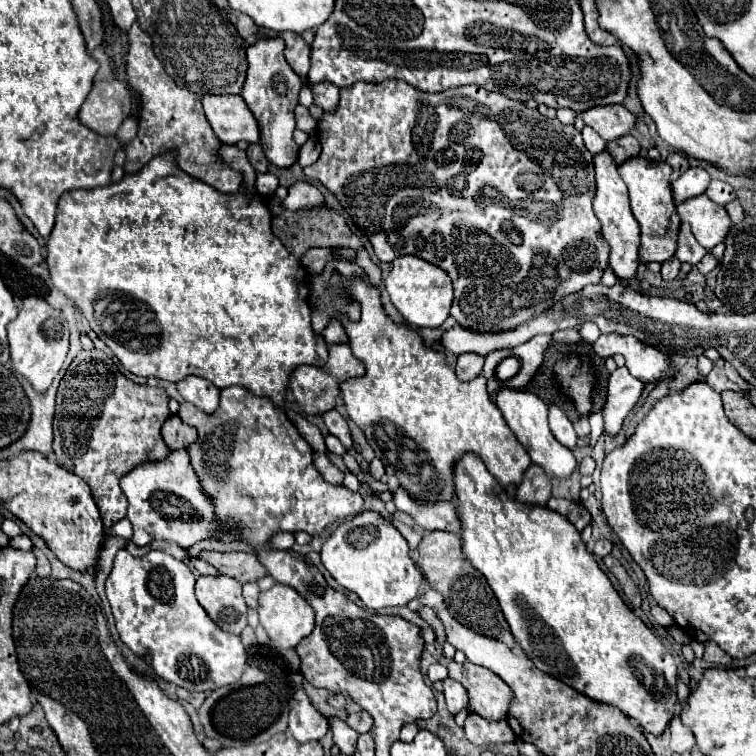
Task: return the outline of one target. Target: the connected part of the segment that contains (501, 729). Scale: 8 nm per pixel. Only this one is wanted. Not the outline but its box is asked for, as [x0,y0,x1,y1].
[464,713,516,747]

